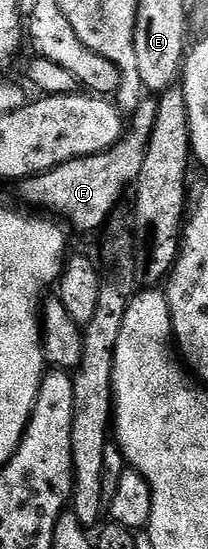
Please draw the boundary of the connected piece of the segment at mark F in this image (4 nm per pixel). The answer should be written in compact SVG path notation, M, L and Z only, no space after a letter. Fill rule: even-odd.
M145 98L143 105L139 105L139 109L135 109L128 120L127 132L114 147L108 147L103 153L72 159L55 169L20 180L22 201L33 207L50 207L58 211L65 215L64 222L77 231L99 230L108 221L109 214L116 209L117 202L124 197L125 190L128 187L130 190L136 184L139 169L143 169L143 157L155 129L155 117L159 117L157 102L156 98Z

